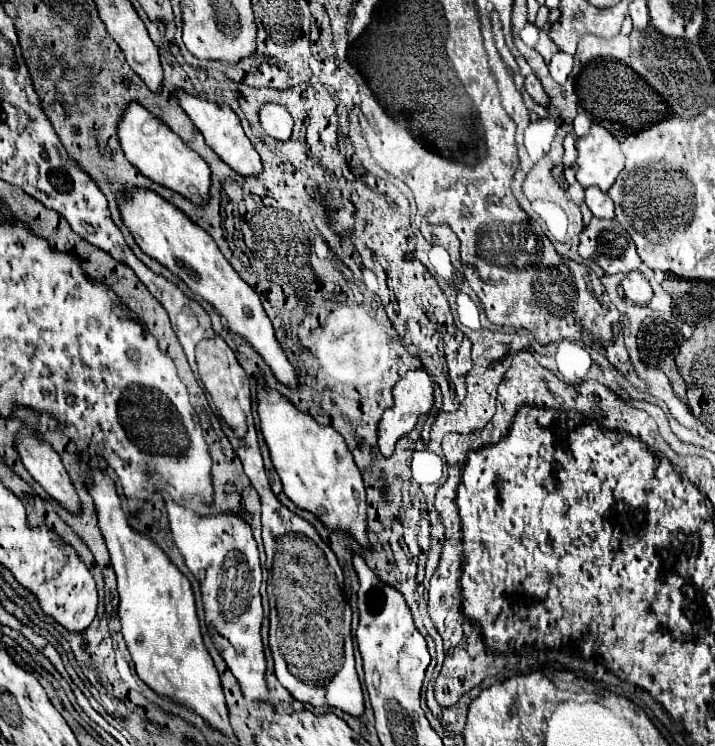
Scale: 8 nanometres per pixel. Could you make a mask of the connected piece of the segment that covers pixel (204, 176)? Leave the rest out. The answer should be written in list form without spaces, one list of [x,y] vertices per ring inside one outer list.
[[[129,103],[119,129],[117,129],[121,147],[125,151],[125,157],[133,163],[133,167],[139,169],[145,177],[151,181],[183,195],[195,205],[203,205],[209,201],[209,189],[211,189],[211,169],[209,165],[193,151],[189,149],[181,137],[171,133],[171,129],[163,123],[157,121],[157,117],[149,115],[141,105]]]

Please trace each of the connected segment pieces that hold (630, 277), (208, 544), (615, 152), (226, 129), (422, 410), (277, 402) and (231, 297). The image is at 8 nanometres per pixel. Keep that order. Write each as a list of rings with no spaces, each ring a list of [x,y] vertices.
[[[639,271],[627,273],[625,279],[621,281],[621,287],[623,287],[625,299],[629,299],[629,301],[633,301],[637,305],[647,305],[649,299],[651,299],[651,295],[653,295],[649,281]]]
[[[165,493],[165,505],[169,511],[171,533],[175,545],[179,547],[185,565],[195,575],[203,595],[205,607],[205,623],[215,629],[229,645],[223,649],[221,657],[227,667],[235,675],[241,693],[247,701],[267,701],[269,687],[265,681],[265,653],[261,641],[261,567],[259,567],[259,551],[257,543],[251,535],[249,525],[239,517],[229,517],[229,513],[199,517],[185,507],[177,507],[173,499]]]
[[[593,125],[589,135],[577,139],[575,147],[577,147],[577,175],[575,175],[577,181],[583,187],[597,185],[603,193],[607,193],[625,163],[619,141],[601,125]]]
[[[177,91],[177,99],[179,105],[183,107],[183,111],[191,117],[193,125],[201,131],[201,135],[205,137],[207,145],[221,157],[221,161],[225,161],[235,173],[239,173],[241,177],[255,177],[263,171],[261,167],[261,159],[259,153],[255,151],[255,147],[251,145],[251,141],[247,139],[247,135],[243,133],[243,127],[239,123],[239,117],[235,115],[235,111],[227,105],[219,105],[219,103],[209,103],[203,99],[197,99],[185,91]]]
[[[423,367],[409,369],[409,373],[397,385],[393,385],[393,407],[389,407],[383,413],[383,417],[379,421],[379,427],[377,427],[379,449],[381,449],[381,453],[385,457],[389,457],[395,451],[397,441],[407,433],[405,429],[415,429],[419,417],[431,413],[433,403],[435,403],[435,397],[433,397],[433,379],[431,379],[431,375]]]
[[[257,381],[259,387],[259,417],[261,417],[261,431],[265,437],[265,443],[271,451],[271,461],[275,465],[277,475],[283,483],[283,493],[305,511],[311,511],[327,529],[337,533],[351,535],[363,549],[369,549],[371,543],[367,539],[367,501],[365,501],[365,485],[361,479],[361,473],[357,465],[353,463],[353,455],[349,453],[343,437],[333,427],[321,427],[315,419],[311,419],[307,413],[301,413],[295,409],[285,397],[281,397],[277,391],[269,391],[265,387],[265,381]]]
[[[137,193],[133,201],[121,201],[121,215],[125,227],[131,231],[143,253],[159,261],[173,275],[177,275],[195,295],[211,303],[213,309],[225,319],[227,329],[245,339],[255,349],[255,353],[261,355],[261,359],[273,371],[275,379],[289,389],[297,389],[299,375],[285,357],[275,337],[275,329],[267,313],[263,311],[259,295],[239,277],[231,263],[221,255],[215,241],[211,241],[209,233],[193,225],[185,217],[185,213],[169,205],[163,197],[157,197],[157,193]]]

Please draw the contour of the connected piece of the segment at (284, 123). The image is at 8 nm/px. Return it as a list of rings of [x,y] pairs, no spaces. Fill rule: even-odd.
[[[267,103],[259,111],[259,119],[261,119],[261,127],[265,129],[265,133],[269,137],[273,137],[277,141],[287,141],[291,137],[293,117],[287,113],[285,107]]]

